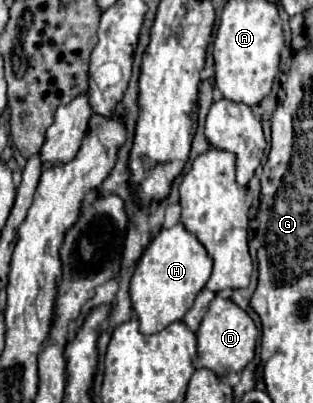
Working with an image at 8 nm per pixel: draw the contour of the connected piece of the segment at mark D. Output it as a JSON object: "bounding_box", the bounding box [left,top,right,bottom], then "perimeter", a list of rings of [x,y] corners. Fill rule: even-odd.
{"bounding_box":[193,294,257,376],"perimeter":[[[219,294],[209,304],[209,310],[197,330],[197,356],[193,360],[195,368],[207,368],[217,376],[225,376],[225,372],[243,370],[255,356],[257,346],[257,326],[255,322],[231,300],[223,300]]]}

